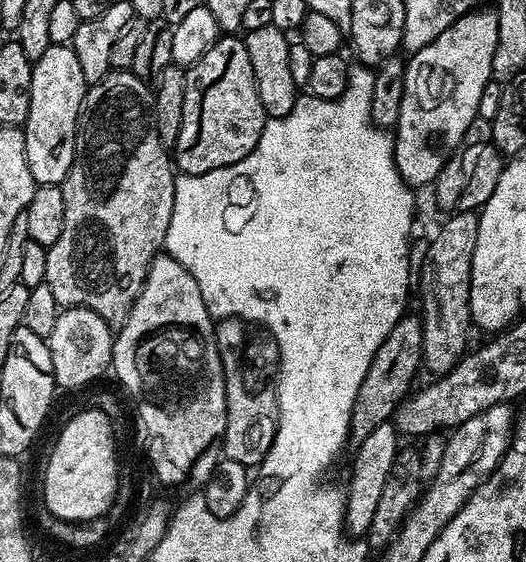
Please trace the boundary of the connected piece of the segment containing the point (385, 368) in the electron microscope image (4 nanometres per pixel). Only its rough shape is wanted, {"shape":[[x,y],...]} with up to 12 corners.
{"shape":[[404,313],[377,348],[351,413],[358,444],[412,393],[423,320]]}

